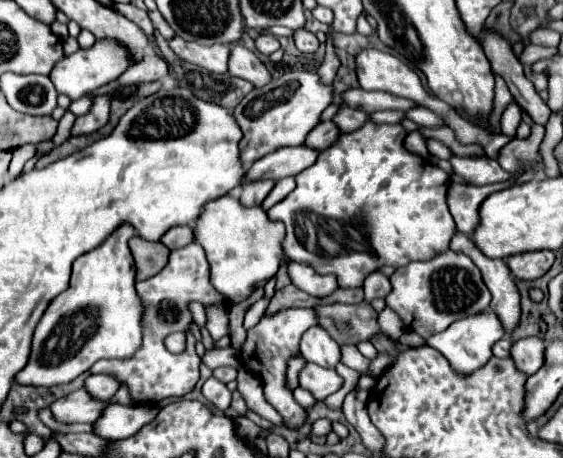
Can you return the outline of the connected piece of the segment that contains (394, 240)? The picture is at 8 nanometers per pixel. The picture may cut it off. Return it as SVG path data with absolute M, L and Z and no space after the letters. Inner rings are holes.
M366 122L362 130L340 134L334 146L318 154L314 166L308 166L306 170L296 174L296 188L282 202L268 210L270 220L280 220L286 226L286 236L282 240L284 256L292 262L308 264L320 274L336 274L340 288L360 288L364 278L380 266L400 268L414 260L428 260L436 252L446 250L456 228L446 206L446 190L450 186L450 178L444 170L432 166L430 160L408 152L404 148L404 138L406 130L400 124L390 126ZM300 212L312 212L318 218L334 218L342 224L354 226L358 232L364 234L364 250L342 250L336 256L318 256L306 250L296 236L296 216Z

